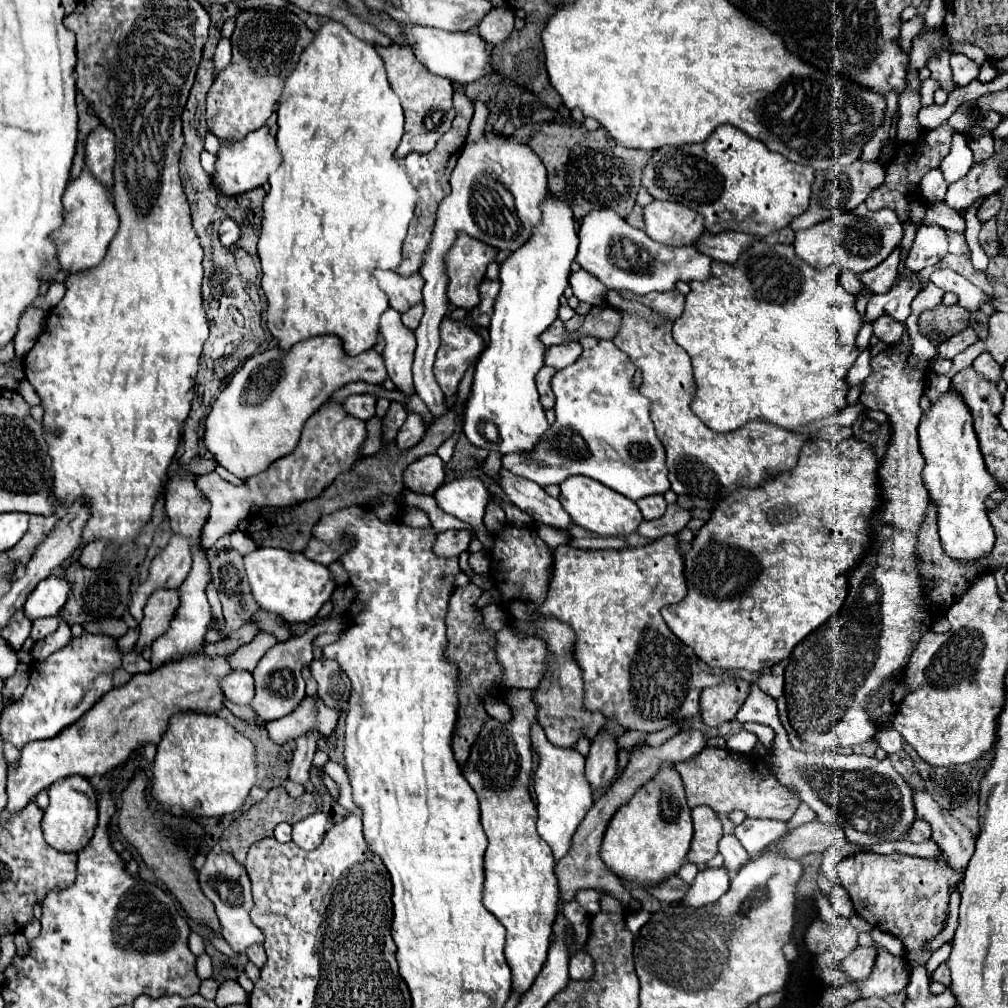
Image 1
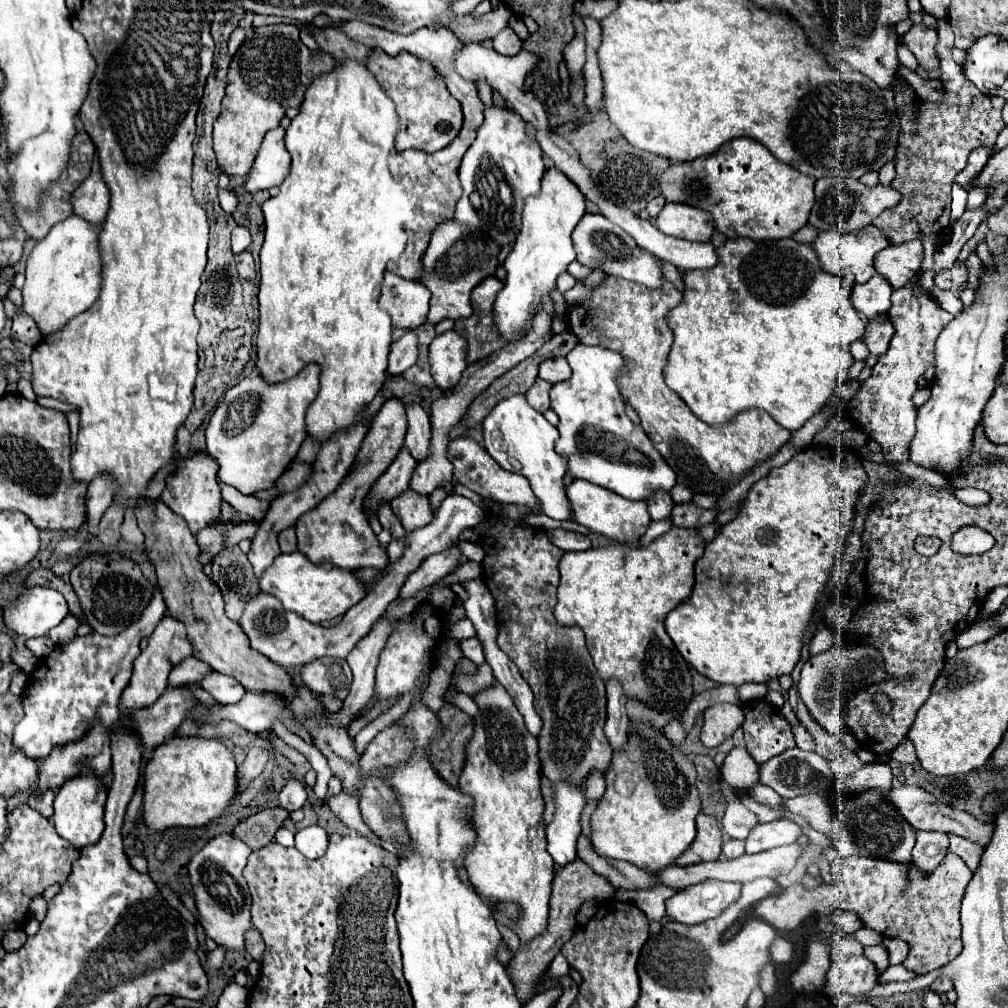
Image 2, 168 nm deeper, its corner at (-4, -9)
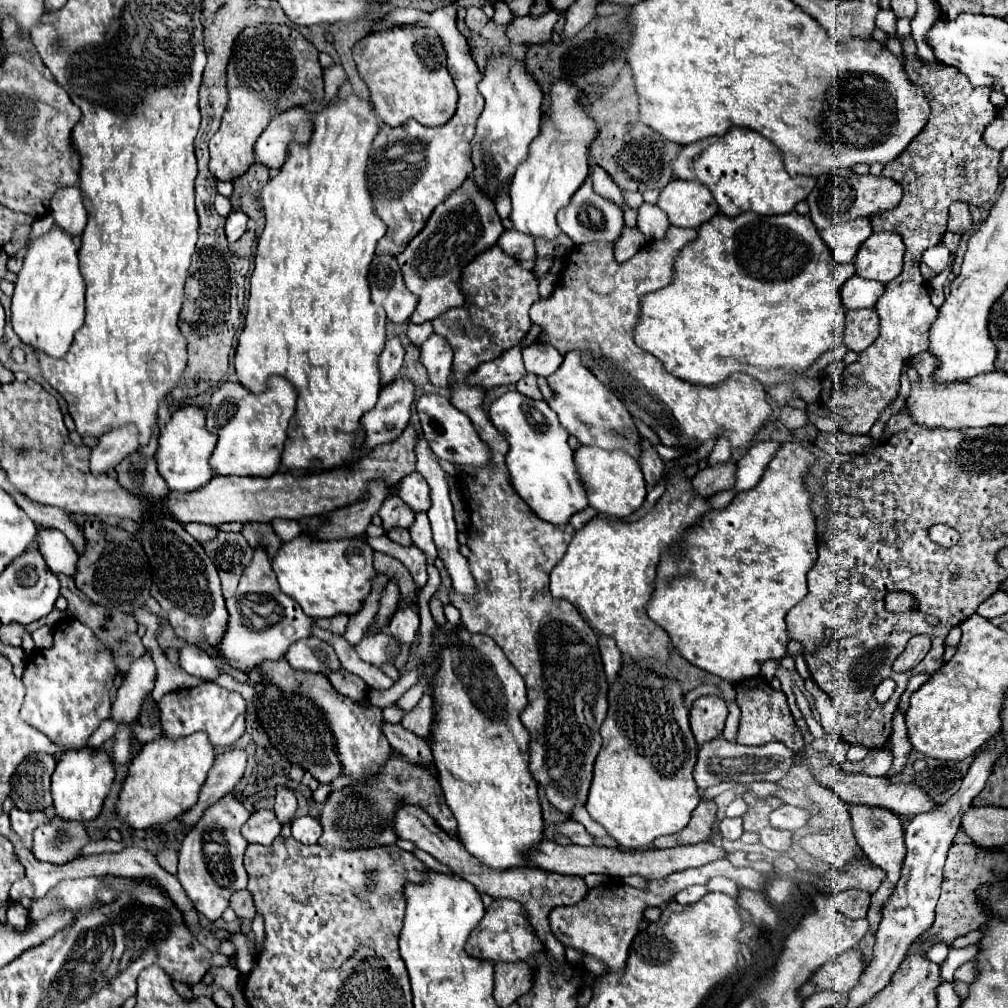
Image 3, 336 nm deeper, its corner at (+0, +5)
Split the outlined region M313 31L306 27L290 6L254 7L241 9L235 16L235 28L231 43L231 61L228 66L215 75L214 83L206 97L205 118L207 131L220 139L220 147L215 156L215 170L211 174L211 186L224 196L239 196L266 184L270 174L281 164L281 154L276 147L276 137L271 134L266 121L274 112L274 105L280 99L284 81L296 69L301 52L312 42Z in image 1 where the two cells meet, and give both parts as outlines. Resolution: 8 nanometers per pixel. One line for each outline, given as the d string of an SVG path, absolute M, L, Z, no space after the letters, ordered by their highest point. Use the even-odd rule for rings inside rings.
M290 6L241 9L235 16L235 28L229 38L231 61L220 74L215 75L214 83L206 97L207 131L216 135L220 141L241 141L248 133L265 126L274 112L274 105L280 99L284 81L296 69L301 52L312 42L313 37L313 31L306 27Z
M267 125L248 133L241 141L221 141L216 154L215 170L211 174L211 186L224 196L239 196L266 184L270 174L281 164L281 154L276 147L276 137Z

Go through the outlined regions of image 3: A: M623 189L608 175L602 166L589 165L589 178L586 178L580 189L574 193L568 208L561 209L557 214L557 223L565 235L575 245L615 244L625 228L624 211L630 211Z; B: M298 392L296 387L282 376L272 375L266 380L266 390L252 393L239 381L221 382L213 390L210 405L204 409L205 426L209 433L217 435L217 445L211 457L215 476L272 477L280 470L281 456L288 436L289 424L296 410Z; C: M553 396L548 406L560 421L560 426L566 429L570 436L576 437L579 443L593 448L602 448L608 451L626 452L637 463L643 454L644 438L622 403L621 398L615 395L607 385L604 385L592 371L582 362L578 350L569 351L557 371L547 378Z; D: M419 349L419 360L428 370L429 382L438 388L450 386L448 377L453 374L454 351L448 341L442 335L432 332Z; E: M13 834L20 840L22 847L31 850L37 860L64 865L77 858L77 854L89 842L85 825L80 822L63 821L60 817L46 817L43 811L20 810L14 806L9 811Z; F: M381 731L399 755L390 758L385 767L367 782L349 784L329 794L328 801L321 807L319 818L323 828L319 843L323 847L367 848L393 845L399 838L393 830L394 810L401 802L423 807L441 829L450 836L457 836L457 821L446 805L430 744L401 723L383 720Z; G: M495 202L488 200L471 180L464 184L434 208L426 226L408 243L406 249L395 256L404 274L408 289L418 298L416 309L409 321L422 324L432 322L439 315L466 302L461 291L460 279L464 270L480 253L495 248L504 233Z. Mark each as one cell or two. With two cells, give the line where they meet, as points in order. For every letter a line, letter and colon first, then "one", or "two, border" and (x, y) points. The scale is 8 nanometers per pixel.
A: two, border (588, 179), (591, 181), (593, 190), (599, 196), (609, 200), (623, 211)
B: one
C: one
D: one
E: two, border (53, 819), (41, 824), (32, 833), (31, 850)
F: two, border (399, 754), (404, 754), (414, 762), (433, 765)
G: one

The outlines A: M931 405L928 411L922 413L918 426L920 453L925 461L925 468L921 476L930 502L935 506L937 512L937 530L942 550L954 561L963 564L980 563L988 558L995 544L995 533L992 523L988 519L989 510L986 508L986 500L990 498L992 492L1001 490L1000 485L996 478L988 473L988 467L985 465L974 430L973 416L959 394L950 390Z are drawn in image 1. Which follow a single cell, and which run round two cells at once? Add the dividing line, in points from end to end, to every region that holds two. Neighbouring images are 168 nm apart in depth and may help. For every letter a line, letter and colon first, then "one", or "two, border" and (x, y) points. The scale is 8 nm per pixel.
A: one

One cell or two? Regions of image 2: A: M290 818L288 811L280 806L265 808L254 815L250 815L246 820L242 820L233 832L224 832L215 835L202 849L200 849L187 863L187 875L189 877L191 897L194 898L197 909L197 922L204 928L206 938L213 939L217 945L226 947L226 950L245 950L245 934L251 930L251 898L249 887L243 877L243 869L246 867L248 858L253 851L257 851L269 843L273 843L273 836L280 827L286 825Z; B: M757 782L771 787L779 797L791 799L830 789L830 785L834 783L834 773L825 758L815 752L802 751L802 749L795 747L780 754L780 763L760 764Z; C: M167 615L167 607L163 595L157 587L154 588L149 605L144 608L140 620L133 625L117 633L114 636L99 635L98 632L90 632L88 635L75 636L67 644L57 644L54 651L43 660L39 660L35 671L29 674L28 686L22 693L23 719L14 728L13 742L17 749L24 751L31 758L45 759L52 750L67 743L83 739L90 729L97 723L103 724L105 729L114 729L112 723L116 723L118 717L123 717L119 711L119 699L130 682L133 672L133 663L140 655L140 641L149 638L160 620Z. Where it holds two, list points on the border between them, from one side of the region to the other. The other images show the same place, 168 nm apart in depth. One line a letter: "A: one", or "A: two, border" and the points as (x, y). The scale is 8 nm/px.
A: two, border (233, 832), (237, 838), (240, 838), (253, 850)
B: one
C: one

